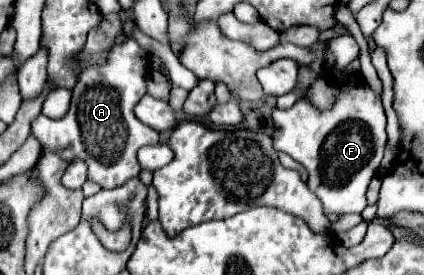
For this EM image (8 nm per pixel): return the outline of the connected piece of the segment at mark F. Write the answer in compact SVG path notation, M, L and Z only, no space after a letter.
M348 72L348 82L336 82L336 100L330 110L318 110L310 100L300 100L288 110L274 108L272 120L274 148L286 152L308 170L308 188L320 198L326 212L350 214L366 208L366 190L380 168L386 148L386 114L378 92L374 92L366 82L358 82L356 72Z

